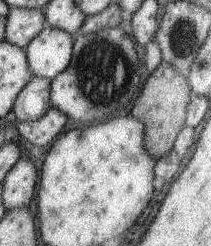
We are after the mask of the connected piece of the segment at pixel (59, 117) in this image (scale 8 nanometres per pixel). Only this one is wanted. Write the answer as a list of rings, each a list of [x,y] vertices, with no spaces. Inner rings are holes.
[[[54,107],[40,118],[34,121],[19,121],[16,123],[17,129],[26,139],[32,143],[34,149],[44,147],[53,141],[64,131],[64,125],[68,123],[68,116]]]

